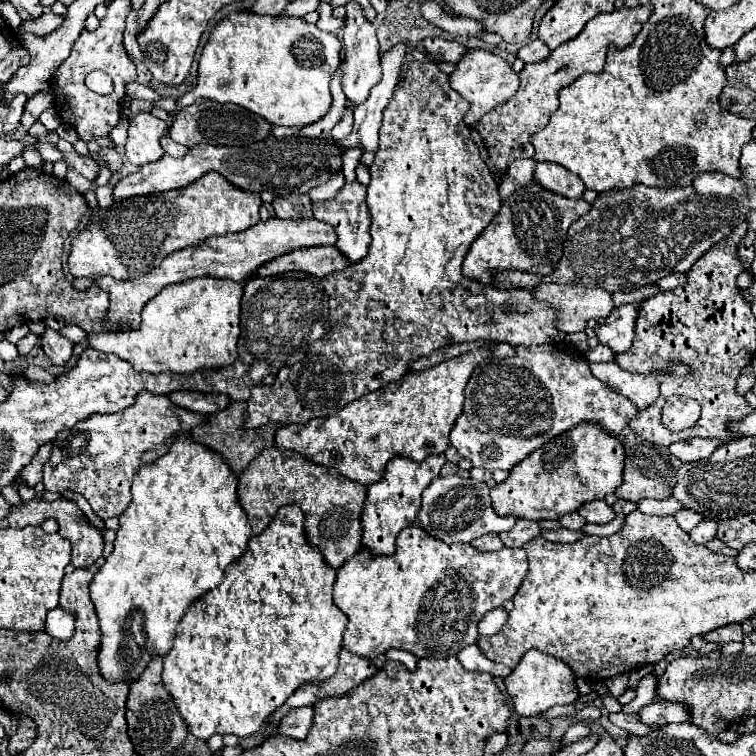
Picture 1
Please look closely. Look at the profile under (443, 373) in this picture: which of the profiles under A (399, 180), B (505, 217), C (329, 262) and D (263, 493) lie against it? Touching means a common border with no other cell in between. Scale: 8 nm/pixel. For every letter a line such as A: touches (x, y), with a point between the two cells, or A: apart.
A: touches (347, 404)
B: apart
C: apart
D: touches (321, 465)

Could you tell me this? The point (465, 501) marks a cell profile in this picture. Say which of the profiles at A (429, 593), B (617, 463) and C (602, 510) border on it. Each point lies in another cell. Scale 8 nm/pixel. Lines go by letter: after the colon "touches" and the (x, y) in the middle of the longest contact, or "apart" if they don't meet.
A: touches (439, 540)
B: touches (495, 510)
C: apart

